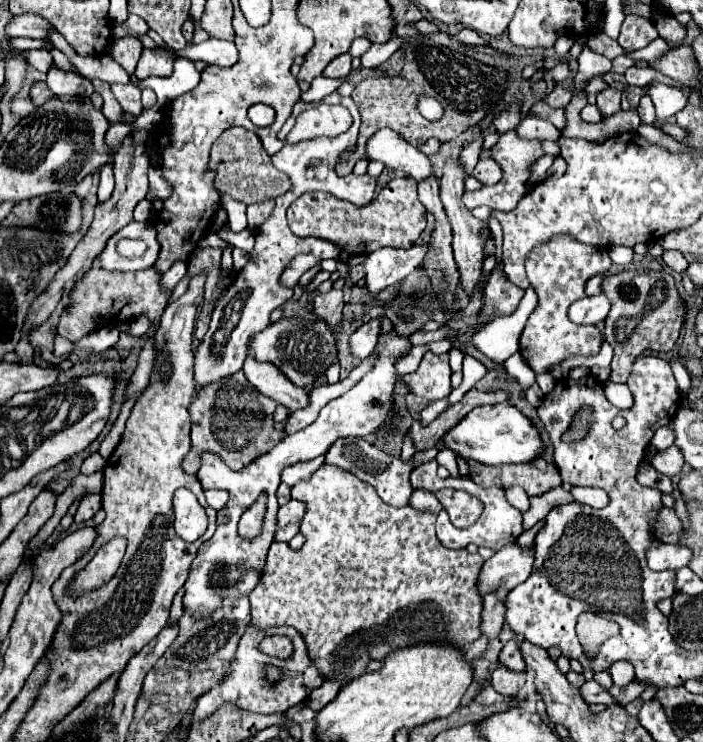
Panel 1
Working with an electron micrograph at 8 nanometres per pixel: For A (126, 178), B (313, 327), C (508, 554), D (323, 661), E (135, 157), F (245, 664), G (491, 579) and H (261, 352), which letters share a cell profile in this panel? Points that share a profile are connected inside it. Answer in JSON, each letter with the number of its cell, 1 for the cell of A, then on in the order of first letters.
{"A":1,"B":2,"C":3,"D":4,"E":1,"F":5,"G":3,"H":2}

